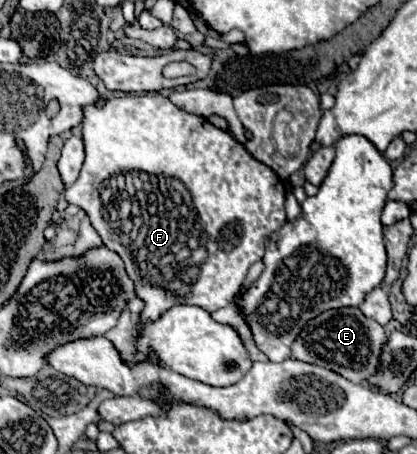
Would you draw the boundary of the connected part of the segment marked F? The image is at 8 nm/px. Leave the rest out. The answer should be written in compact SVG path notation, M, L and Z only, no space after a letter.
M158 92L128 93L121 97L114 97L113 100L99 100L97 104L85 106L83 112L85 112L85 118L83 118L83 142L85 142L85 154L87 156L85 156L85 164L81 168L79 178L75 180L75 184L71 184L71 188L65 188L63 194L65 194L65 200L69 204L75 204L75 206L79 206L79 208L83 208L87 212L87 216L91 218L91 224L97 230L97 234L101 236L103 244L109 250L113 250L115 254L121 256L121 260L125 264L125 270L127 270L127 274L131 276L131 280L135 284L135 294L145 304L141 314L139 314L139 318L137 318L135 330L139 332L139 328L145 322L155 322L163 312L167 312L169 308L179 306L179 304L197 304L197 306L201 306L207 312L215 312L219 308L225 308L241 292L241 286L243 286L243 280L247 276L249 266L263 258L263 252L265 252L263 238L267 240L269 234L273 234L275 230L279 230L287 222L285 220L285 210L283 210L285 184L281 182L281 186L279 186L279 176L269 166L265 166L263 162L255 160L245 150L245 146L241 142L237 142L229 132L213 126L211 122L207 122L201 116L195 116L195 114L179 110L175 104L171 104L169 98L161 96Z

